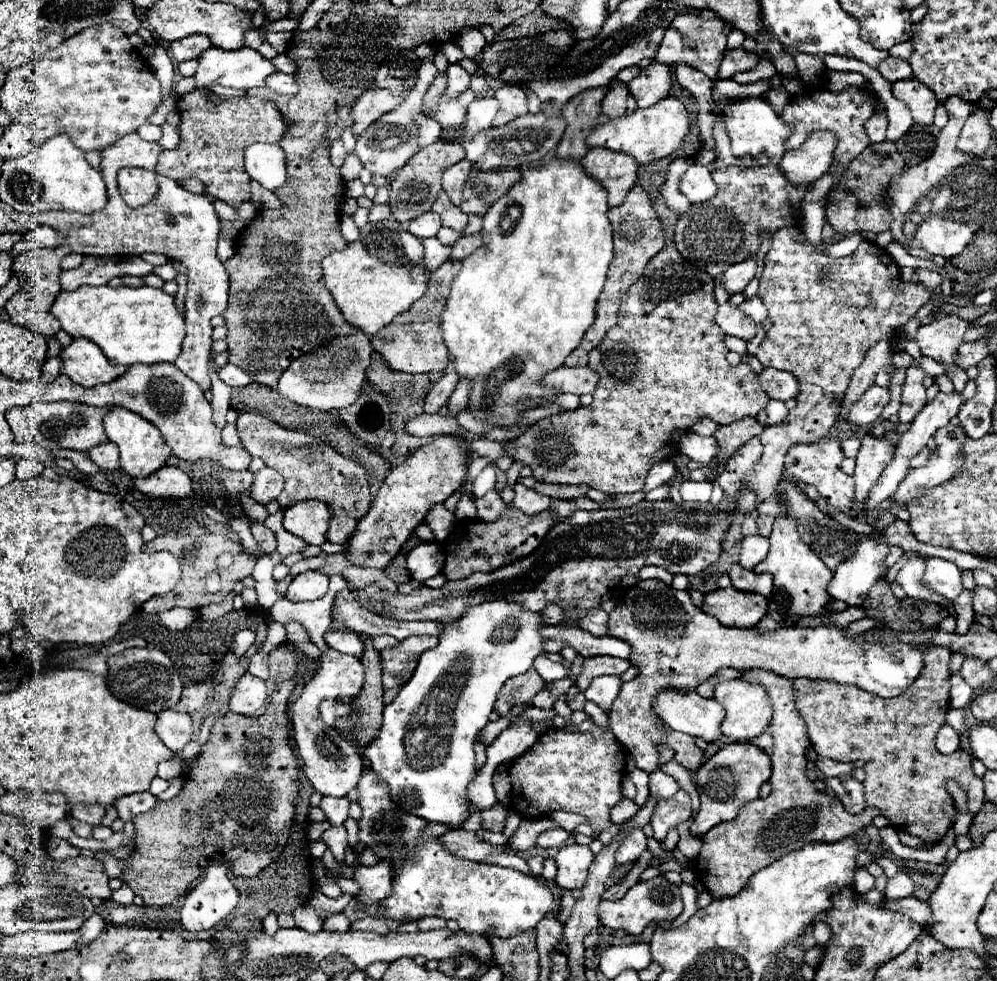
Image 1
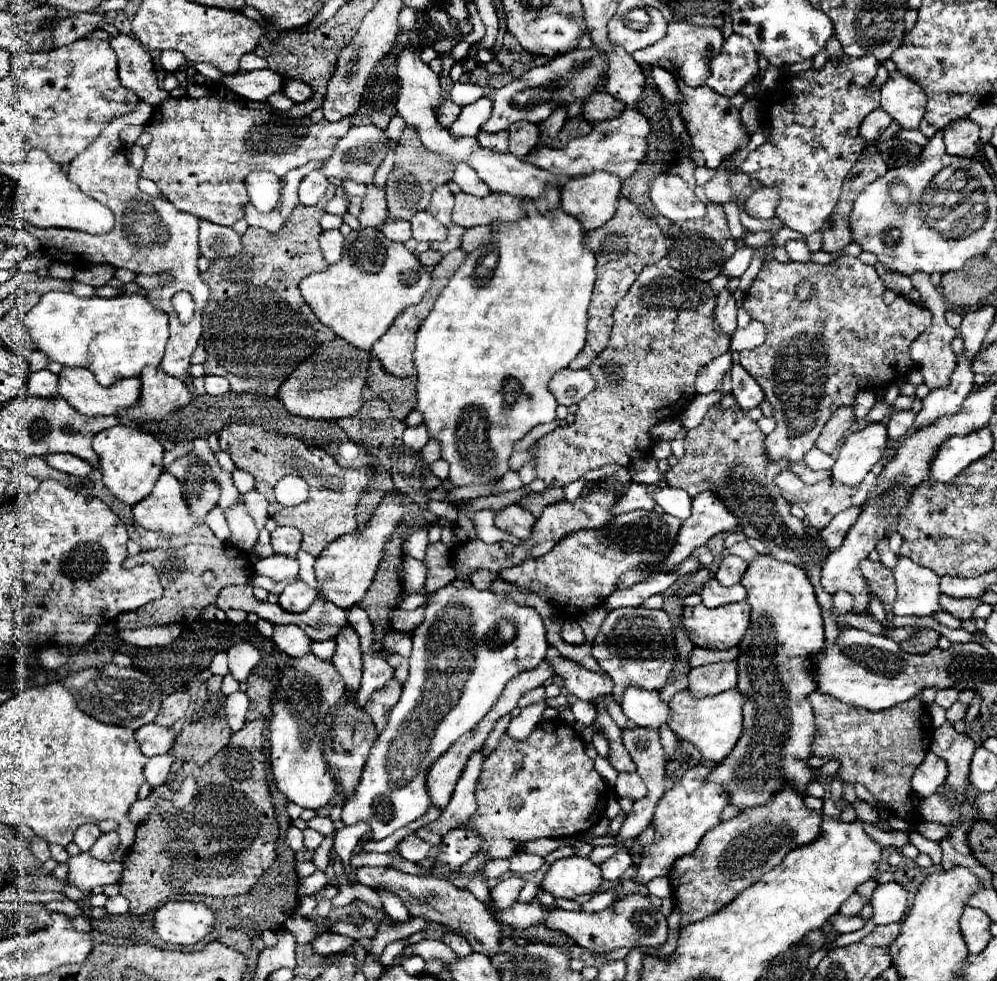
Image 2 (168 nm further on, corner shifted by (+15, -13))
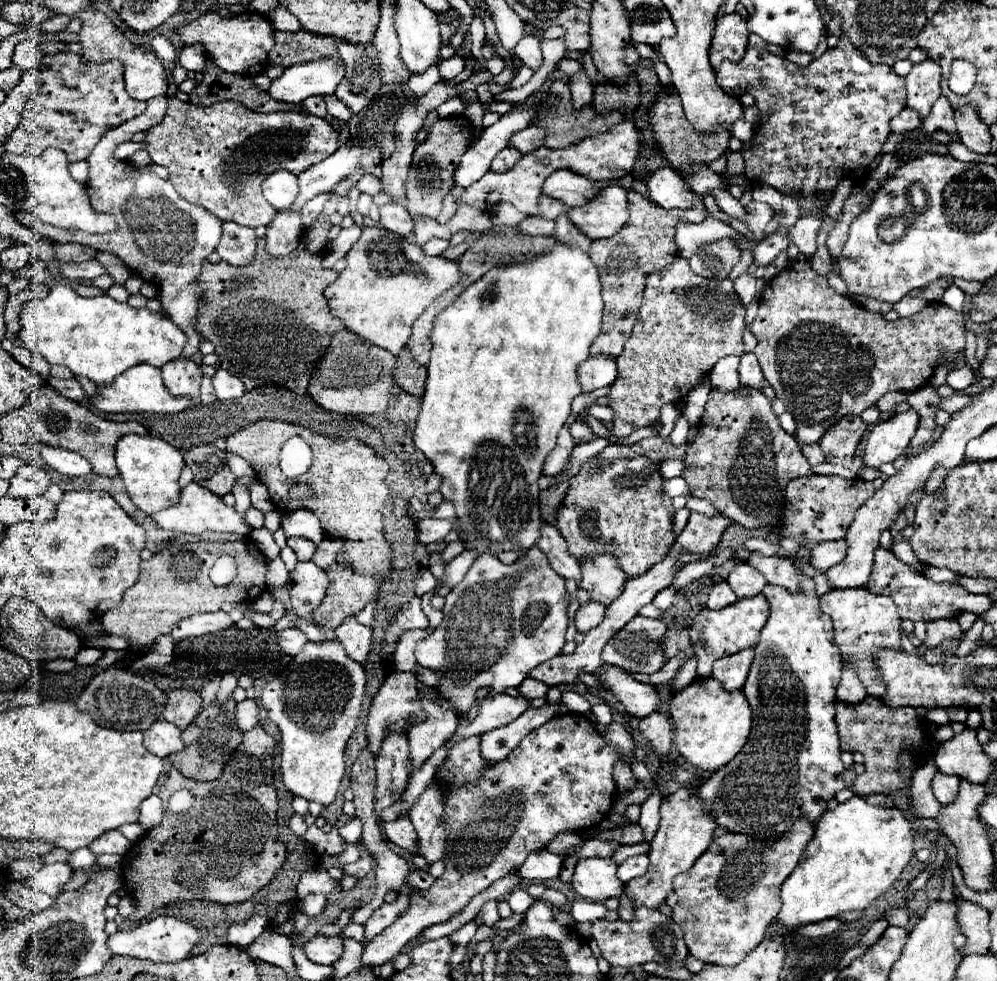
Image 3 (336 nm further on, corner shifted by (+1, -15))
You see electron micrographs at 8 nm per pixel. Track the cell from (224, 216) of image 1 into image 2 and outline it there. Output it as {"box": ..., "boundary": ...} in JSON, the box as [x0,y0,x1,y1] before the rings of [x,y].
{"box":[200,220,240,260],"boundary":[[[200,220],[200,252],[210,260],[234,256],[240,252],[240,234],[228,226]]]}

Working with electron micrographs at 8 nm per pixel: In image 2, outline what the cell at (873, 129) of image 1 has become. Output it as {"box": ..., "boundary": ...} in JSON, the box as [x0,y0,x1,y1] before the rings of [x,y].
{"box":[860,108,892,144],"boundary":[[[882,108],[872,110],[872,112],[864,118],[864,122],[862,122],[862,126],[860,126],[860,138],[862,138],[866,144],[872,144],[872,142],[878,140],[880,134],[890,126],[890,122],[892,122],[892,118],[890,118]]]}

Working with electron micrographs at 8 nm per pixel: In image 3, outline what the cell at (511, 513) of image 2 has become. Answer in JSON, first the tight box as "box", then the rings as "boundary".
{"box":[538,524,582,582],"boundary":[[[542,524],[540,534],[542,534],[542,538],[538,540],[538,546],[542,548],[542,552],[546,552],[552,568],[560,576],[572,578],[572,580],[578,582],[582,578],[582,574],[580,574],[580,562],[578,562],[578,558],[574,558],[568,552],[568,544],[562,538],[562,534],[558,532],[558,528],[550,526],[550,524]]]}

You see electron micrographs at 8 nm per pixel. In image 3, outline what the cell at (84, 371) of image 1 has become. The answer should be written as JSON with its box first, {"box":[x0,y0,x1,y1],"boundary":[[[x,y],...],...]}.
{"box":[90,364,198,414],"boundary":[[[136,364],[134,368],[128,368],[110,388],[100,386],[100,394],[90,400],[90,404],[100,412],[156,412],[156,414],[176,414],[186,408],[192,408],[198,404],[190,396],[172,396],[166,392],[166,386],[160,378],[158,368],[150,368],[150,364]]]}

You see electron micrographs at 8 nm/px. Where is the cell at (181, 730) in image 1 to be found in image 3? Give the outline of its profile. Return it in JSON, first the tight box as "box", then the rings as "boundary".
{"box":[144,720,184,758],"boundary":[[[158,720],[148,730],[144,730],[144,746],[148,752],[160,758],[166,758],[168,754],[180,752],[184,748],[180,740],[180,730],[166,720]]]}

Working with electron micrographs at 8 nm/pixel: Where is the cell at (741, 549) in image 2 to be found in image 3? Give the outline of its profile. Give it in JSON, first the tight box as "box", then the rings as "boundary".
{"box":[748,552,802,594],"boundary":[[[758,552],[752,554],[748,560],[750,566],[754,566],[764,578],[766,584],[782,586],[792,594],[800,592],[800,582],[802,582],[802,572],[792,564],[790,558],[776,558],[776,556],[762,556]]]}

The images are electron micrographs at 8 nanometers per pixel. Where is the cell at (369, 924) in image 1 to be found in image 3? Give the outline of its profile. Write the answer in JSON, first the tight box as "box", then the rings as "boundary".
{"box":[306,936,342,964],"boundary":[[[314,936],[306,944],[306,956],[314,964],[334,964],[342,954],[342,938],[340,936]]]}

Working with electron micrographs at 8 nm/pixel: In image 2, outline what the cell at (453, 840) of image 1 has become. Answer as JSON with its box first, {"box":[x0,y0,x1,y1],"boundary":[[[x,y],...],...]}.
{"box":[396,834,430,862],"boundary":[[[410,834],[406,836],[398,846],[396,850],[400,852],[400,856],[404,860],[410,860],[410,862],[420,862],[420,860],[426,860],[428,858],[428,850],[430,850],[430,844],[422,838],[418,838],[416,834]]]}

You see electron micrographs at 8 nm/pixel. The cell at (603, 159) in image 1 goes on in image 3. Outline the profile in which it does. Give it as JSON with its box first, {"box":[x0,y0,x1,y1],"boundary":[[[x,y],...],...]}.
{"box":[566,186,628,240],"boundary":[[[608,186],[598,198],[580,208],[570,208],[566,214],[590,240],[614,236],[628,220],[626,190],[620,186]]]}

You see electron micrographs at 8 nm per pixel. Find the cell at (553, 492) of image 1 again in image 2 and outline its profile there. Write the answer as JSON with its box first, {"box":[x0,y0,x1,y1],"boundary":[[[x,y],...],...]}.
{"box":[520,488,564,518],"boundary":[[[546,488],[542,492],[530,492],[528,496],[520,498],[520,506],[530,510],[536,518],[542,514],[542,510],[554,502],[562,502],[564,500],[564,490],[562,488]]]}

